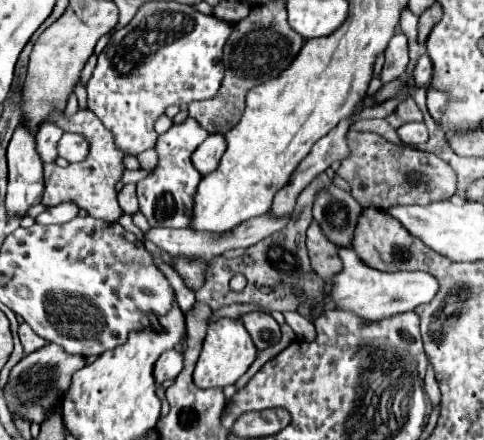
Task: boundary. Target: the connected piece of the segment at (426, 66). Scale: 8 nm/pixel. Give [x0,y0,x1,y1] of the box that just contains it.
[412,54,432,88]

